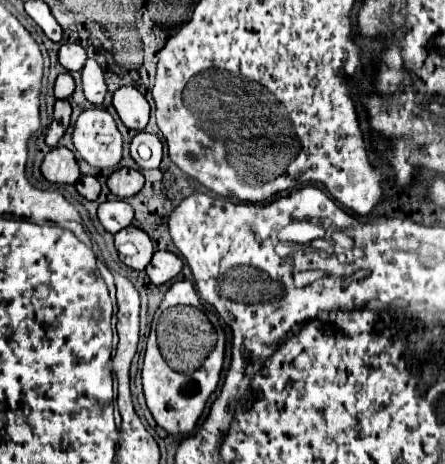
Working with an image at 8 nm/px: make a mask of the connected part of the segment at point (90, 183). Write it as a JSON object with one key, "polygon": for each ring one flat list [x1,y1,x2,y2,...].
{"polygon":[[81,176,79,182,75,184,75,188,87,200,97,200,97,196,101,192,101,184,99,184,99,180,95,176]]}

